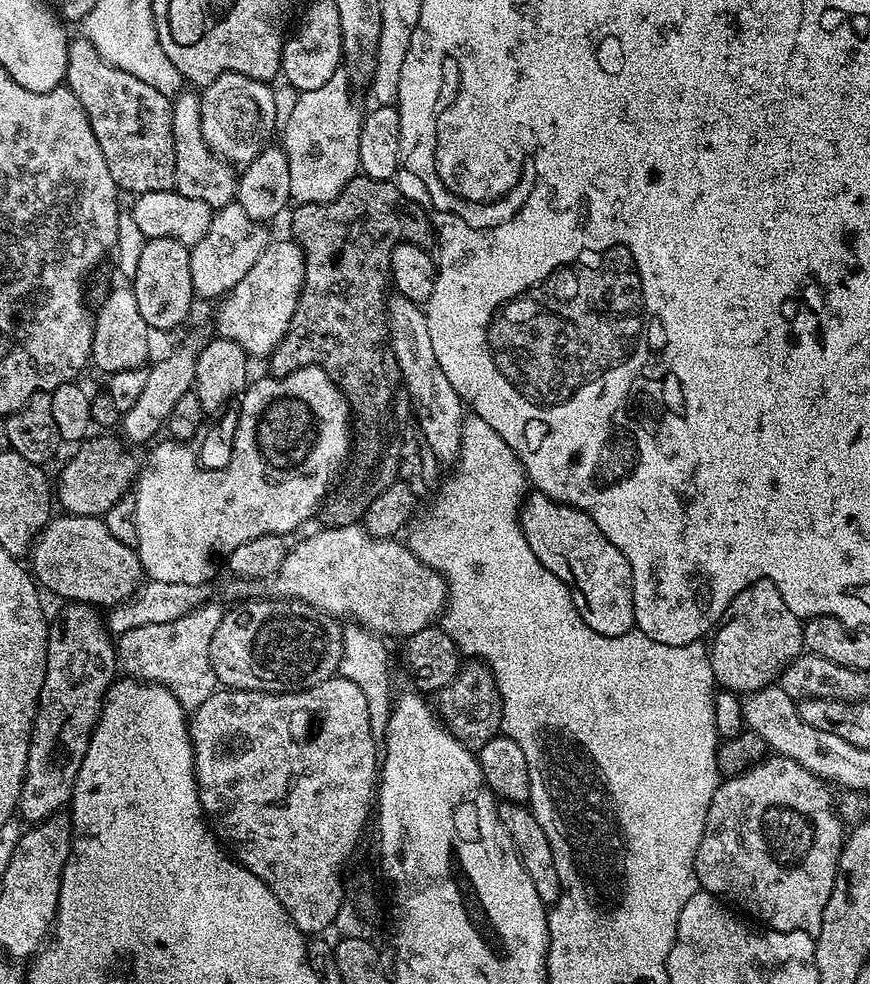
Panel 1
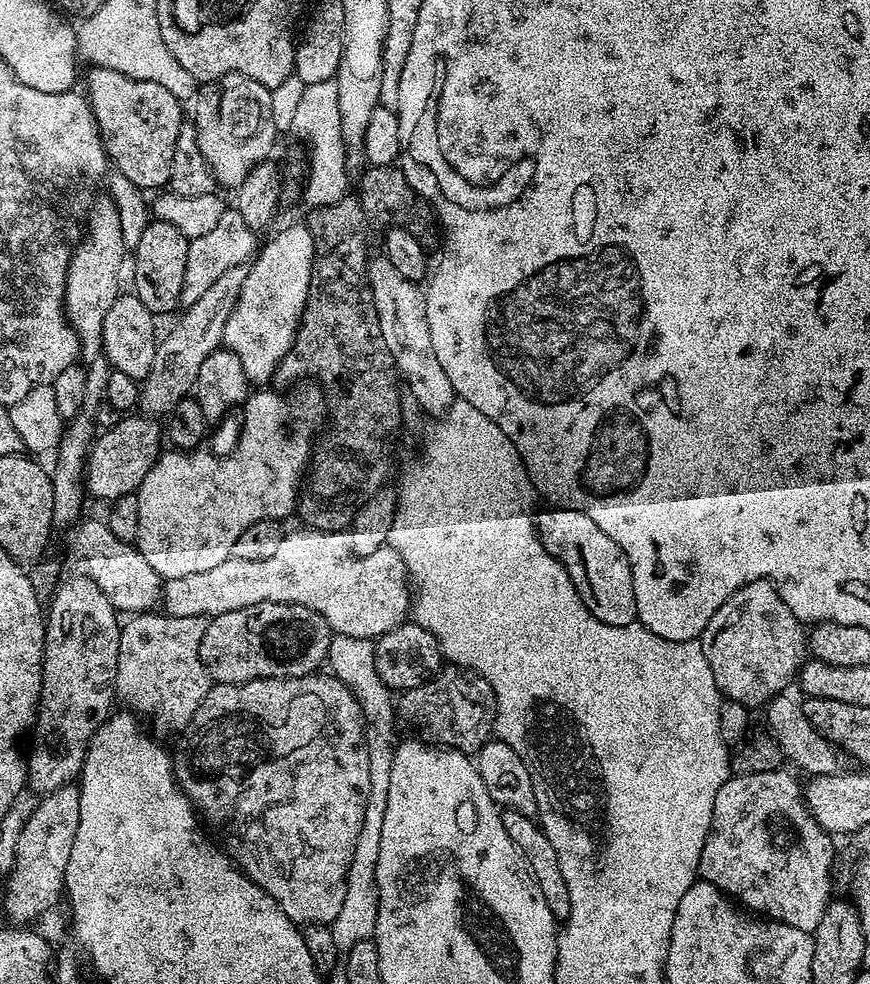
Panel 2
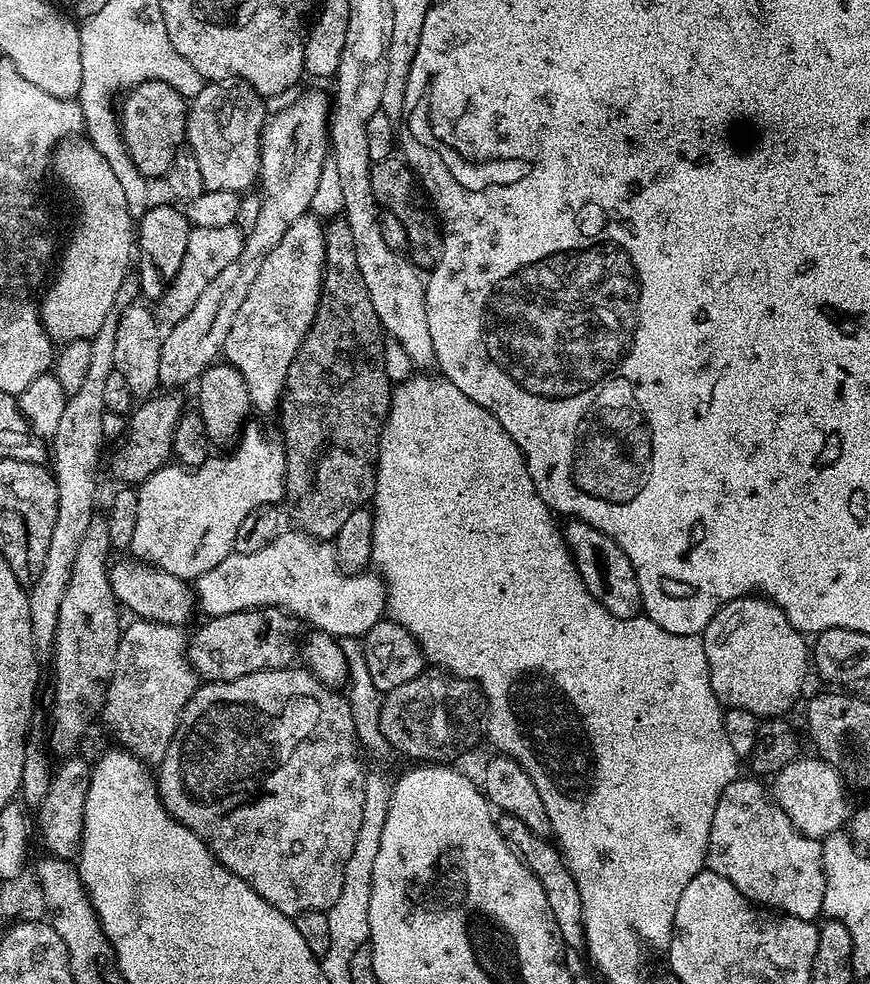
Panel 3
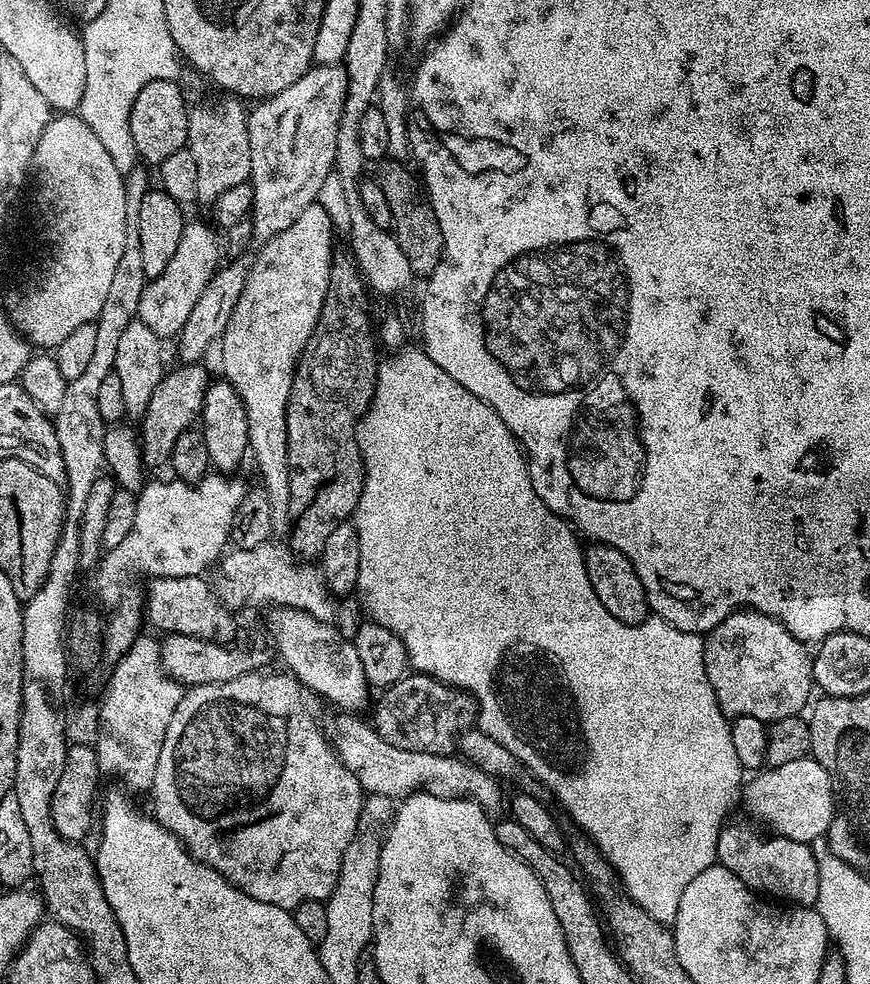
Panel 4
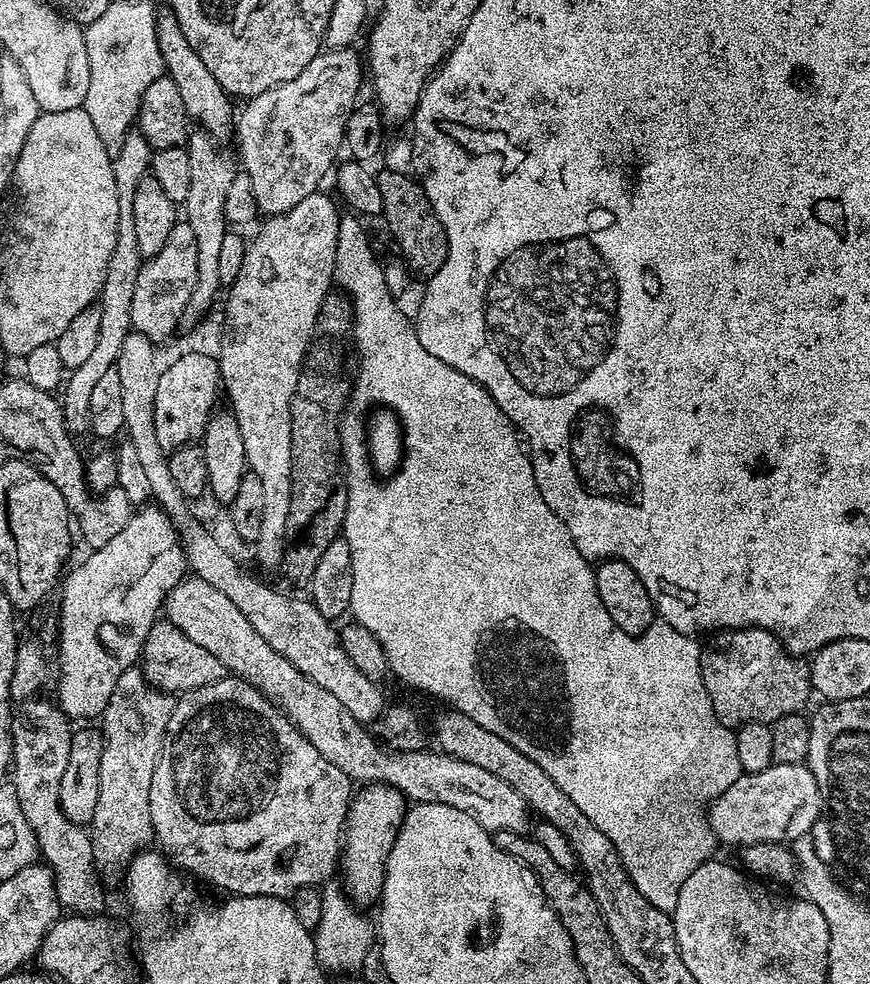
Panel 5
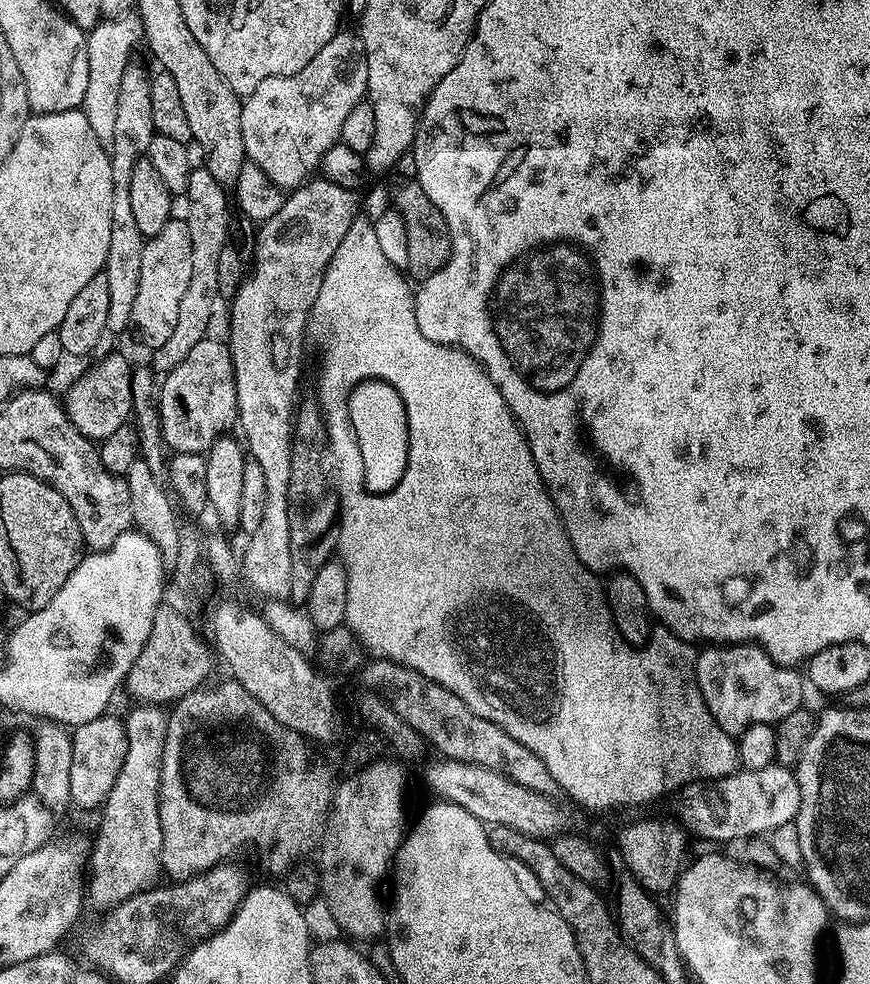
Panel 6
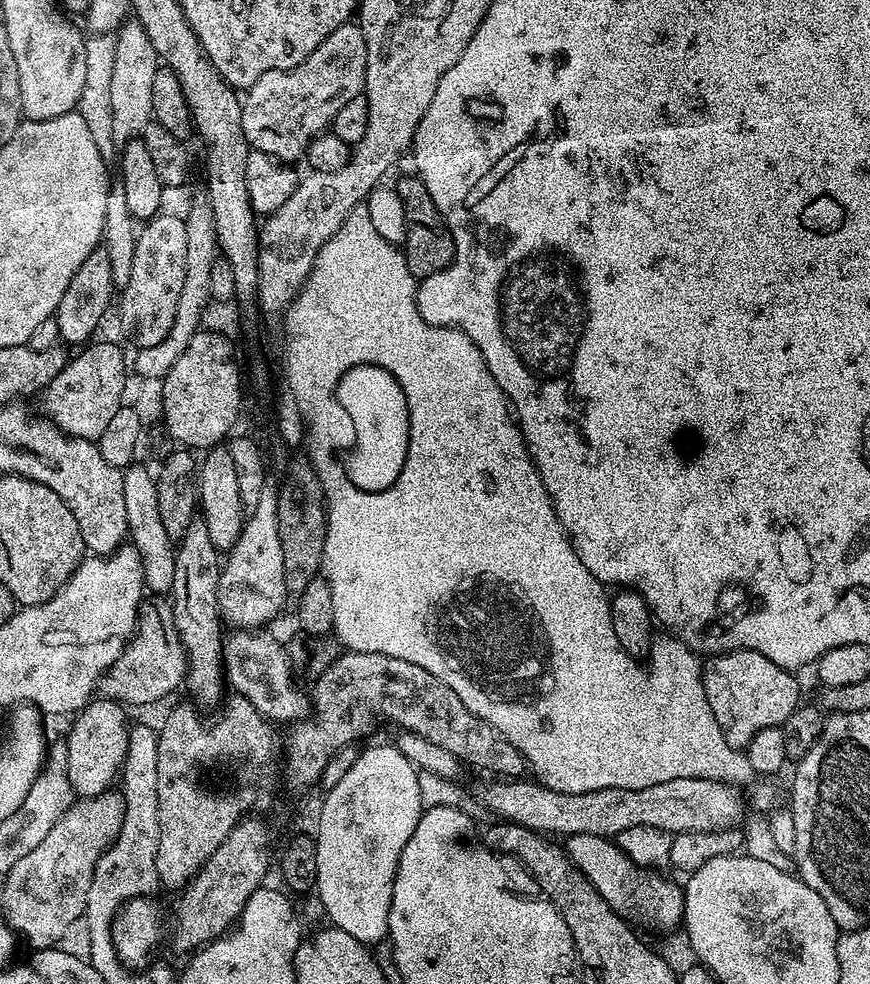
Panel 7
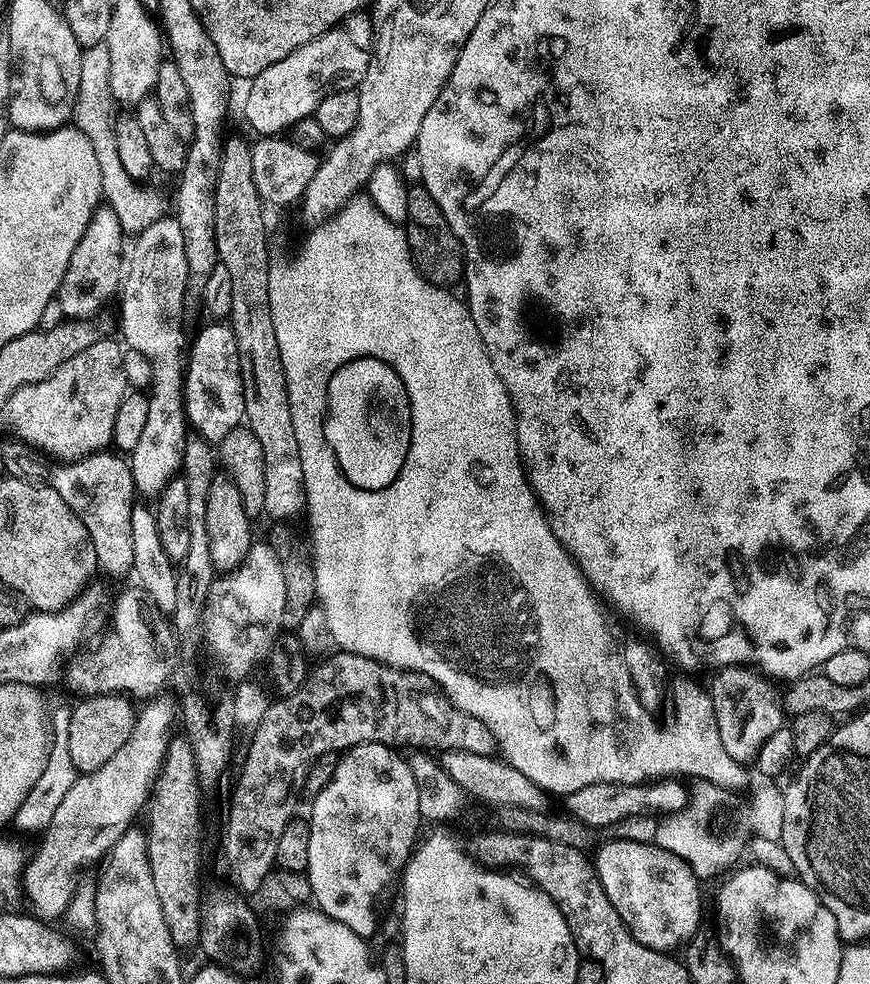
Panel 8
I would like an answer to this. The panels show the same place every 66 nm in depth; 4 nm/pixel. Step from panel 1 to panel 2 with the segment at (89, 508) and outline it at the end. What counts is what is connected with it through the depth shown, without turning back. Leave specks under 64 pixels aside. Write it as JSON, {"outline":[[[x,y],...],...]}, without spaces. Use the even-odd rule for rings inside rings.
{"outline":[[[128,414],[118,426],[103,429],[93,439],[84,469],[84,486],[89,497],[115,502],[131,496],[146,478],[154,462],[162,455],[162,424],[159,419],[143,414]]]}

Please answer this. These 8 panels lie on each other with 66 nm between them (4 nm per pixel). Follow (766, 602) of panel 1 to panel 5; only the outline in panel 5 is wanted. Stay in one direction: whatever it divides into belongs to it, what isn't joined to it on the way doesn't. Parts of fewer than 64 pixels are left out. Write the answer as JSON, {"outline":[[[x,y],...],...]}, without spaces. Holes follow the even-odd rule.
{"outline":[[[729,628],[717,631],[714,639],[716,641],[709,648],[707,645],[700,654],[702,682],[706,686],[706,694],[710,694],[714,714],[718,714],[725,728],[735,730],[741,724],[771,722],[786,714],[800,712],[808,696],[813,695],[809,665],[803,659],[791,656],[772,632],[764,628]]]}

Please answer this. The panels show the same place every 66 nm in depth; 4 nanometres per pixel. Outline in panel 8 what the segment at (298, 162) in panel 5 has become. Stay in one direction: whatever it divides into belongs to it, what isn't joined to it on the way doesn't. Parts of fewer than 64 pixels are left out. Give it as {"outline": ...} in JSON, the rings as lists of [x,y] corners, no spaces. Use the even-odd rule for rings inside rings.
{"outline":[[[368,14],[348,16],[326,34],[306,42],[294,54],[266,66],[262,74],[251,77],[244,116],[261,137],[276,138],[295,129],[301,120],[315,117],[318,106],[332,92],[347,92],[364,81],[372,61],[372,18]]]}

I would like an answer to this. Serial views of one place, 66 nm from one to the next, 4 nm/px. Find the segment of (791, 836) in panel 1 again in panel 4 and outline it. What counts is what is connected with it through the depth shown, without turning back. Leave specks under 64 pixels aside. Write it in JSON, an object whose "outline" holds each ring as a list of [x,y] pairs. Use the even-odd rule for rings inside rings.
{"outline":[[[725,823],[720,829],[716,859],[723,868],[730,870],[730,874],[734,874],[734,878],[742,878],[744,885],[757,894],[796,906],[815,905],[818,868],[811,847],[788,836],[767,835],[743,828],[740,824]]]}

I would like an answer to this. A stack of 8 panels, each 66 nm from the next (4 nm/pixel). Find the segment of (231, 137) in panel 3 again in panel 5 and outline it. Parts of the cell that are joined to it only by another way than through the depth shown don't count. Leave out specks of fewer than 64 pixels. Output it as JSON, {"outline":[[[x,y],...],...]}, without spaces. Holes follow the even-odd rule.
{"outline":[[[196,130],[189,135],[186,145],[190,158],[190,194],[186,194],[182,212],[190,230],[194,230],[194,238],[198,247],[198,281],[194,291],[182,312],[180,328],[192,329],[210,310],[218,290],[221,291],[219,277],[219,251],[221,250],[225,232],[230,225],[224,216],[226,210],[226,190],[230,190],[230,182],[234,182],[238,171],[238,160],[228,152],[219,152],[211,136],[203,130]]]}

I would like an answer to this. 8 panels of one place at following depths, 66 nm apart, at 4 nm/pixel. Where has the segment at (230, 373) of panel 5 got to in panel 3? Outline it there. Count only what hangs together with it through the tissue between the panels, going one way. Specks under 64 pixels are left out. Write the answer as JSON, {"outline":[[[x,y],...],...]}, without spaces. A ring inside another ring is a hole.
{"outline":[[[311,214],[298,218],[286,230],[282,242],[266,254],[266,262],[262,262],[250,294],[246,294],[238,314],[234,314],[222,356],[242,374],[257,413],[275,413],[279,409],[286,370],[290,370],[290,362],[294,362],[294,354],[298,354],[318,310],[325,254],[324,224]]]}

